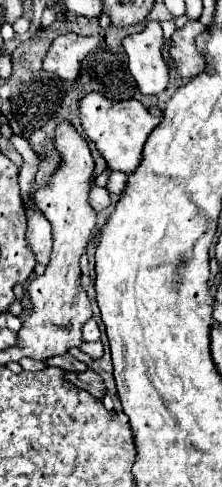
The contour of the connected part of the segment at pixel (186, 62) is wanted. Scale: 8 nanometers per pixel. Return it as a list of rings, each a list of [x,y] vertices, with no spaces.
[[[188,21],[170,37],[172,43],[168,45],[168,53],[178,63],[178,73],[184,79],[192,79],[204,69],[206,61],[194,43],[196,35],[202,31],[206,31],[206,25],[202,25],[200,21]]]

